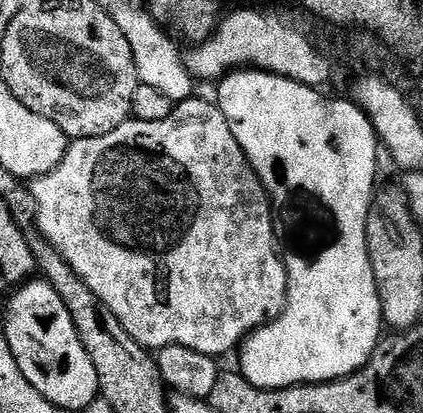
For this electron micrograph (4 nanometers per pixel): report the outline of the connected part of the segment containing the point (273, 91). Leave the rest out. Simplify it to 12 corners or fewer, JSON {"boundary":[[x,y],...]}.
{"boundary":[[257,70],[217,85],[271,201],[286,308],[241,345],[257,388],[379,351],[366,237],[378,132]]}

